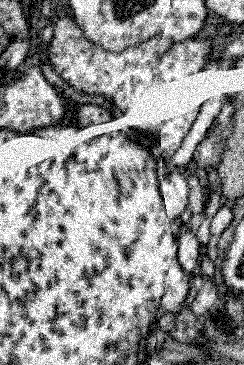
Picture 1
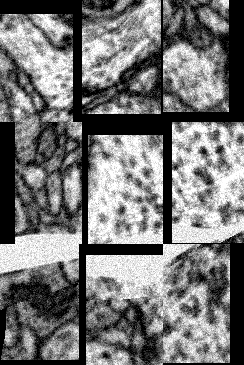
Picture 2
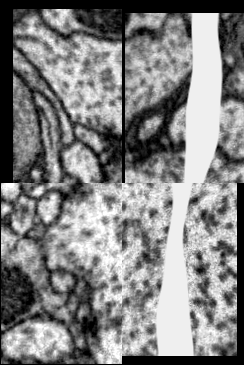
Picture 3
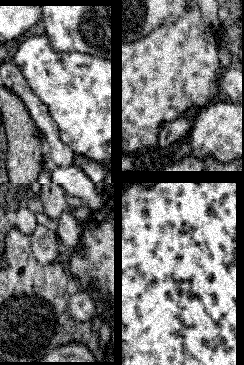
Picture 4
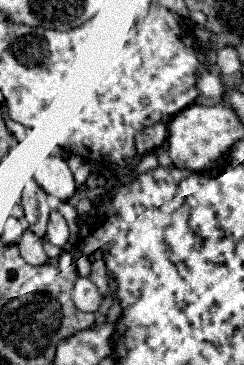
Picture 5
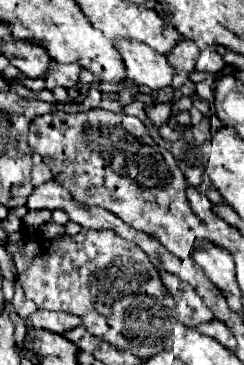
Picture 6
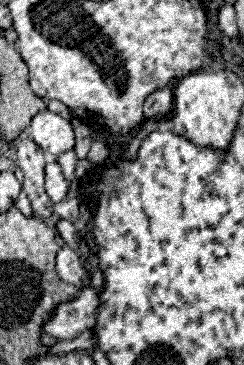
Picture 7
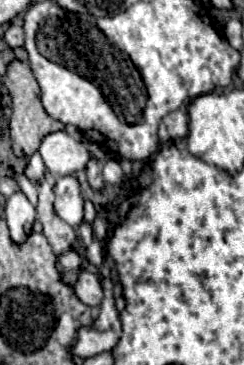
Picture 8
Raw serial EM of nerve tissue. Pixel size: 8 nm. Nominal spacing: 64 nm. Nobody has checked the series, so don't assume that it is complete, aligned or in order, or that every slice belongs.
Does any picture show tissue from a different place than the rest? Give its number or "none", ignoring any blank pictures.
6

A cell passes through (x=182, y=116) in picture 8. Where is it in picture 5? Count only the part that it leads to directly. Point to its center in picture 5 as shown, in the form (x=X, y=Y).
(x=154, y=137)

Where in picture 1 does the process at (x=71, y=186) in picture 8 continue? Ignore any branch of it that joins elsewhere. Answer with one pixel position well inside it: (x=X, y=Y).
(x=187, y=248)

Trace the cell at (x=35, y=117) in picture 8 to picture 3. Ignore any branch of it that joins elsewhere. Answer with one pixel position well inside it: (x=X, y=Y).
(x=26, y=145)

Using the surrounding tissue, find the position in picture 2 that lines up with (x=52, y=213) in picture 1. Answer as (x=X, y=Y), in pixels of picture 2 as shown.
(x=204, y=177)

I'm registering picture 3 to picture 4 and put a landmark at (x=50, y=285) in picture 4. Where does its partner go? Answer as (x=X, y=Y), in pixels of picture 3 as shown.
(x=25, y=259)

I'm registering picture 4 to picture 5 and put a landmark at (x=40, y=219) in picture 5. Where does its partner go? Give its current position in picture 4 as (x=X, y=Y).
(x=53, y=217)

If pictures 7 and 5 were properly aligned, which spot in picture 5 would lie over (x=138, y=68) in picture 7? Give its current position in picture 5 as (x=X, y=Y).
(x=133, y=106)

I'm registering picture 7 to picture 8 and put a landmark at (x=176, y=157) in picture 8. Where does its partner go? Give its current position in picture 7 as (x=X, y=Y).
(x=164, y=140)

